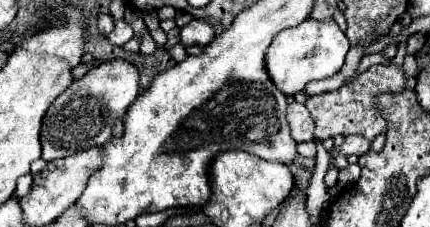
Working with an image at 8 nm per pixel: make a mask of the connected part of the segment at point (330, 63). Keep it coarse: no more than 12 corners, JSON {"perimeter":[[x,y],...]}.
{"perimeter":[[308,18],[268,46],[284,96],[334,76],[350,42],[334,20]]}

